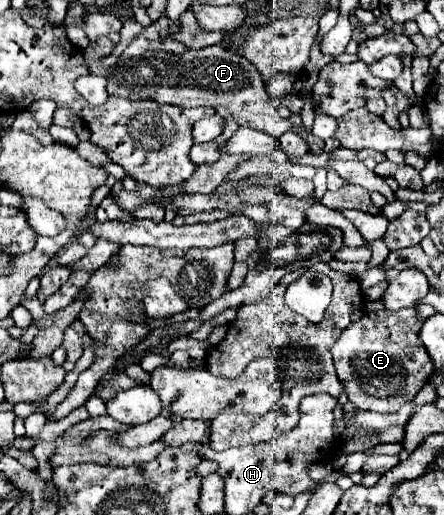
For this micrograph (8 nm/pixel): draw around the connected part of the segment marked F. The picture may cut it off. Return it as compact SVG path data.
M210 46L202 50L188 48L182 54L148 50L142 56L130 58L118 66L108 76L108 94L122 96L130 100L154 100L158 104L174 104L180 108L210 106L220 116L234 116L240 126L262 130L274 138L280 138L284 132L298 132L314 154L320 154L322 140L314 138L306 128L292 128L286 118L280 118L274 104L268 102L268 92L258 70L236 52L230 52L222 46Z

